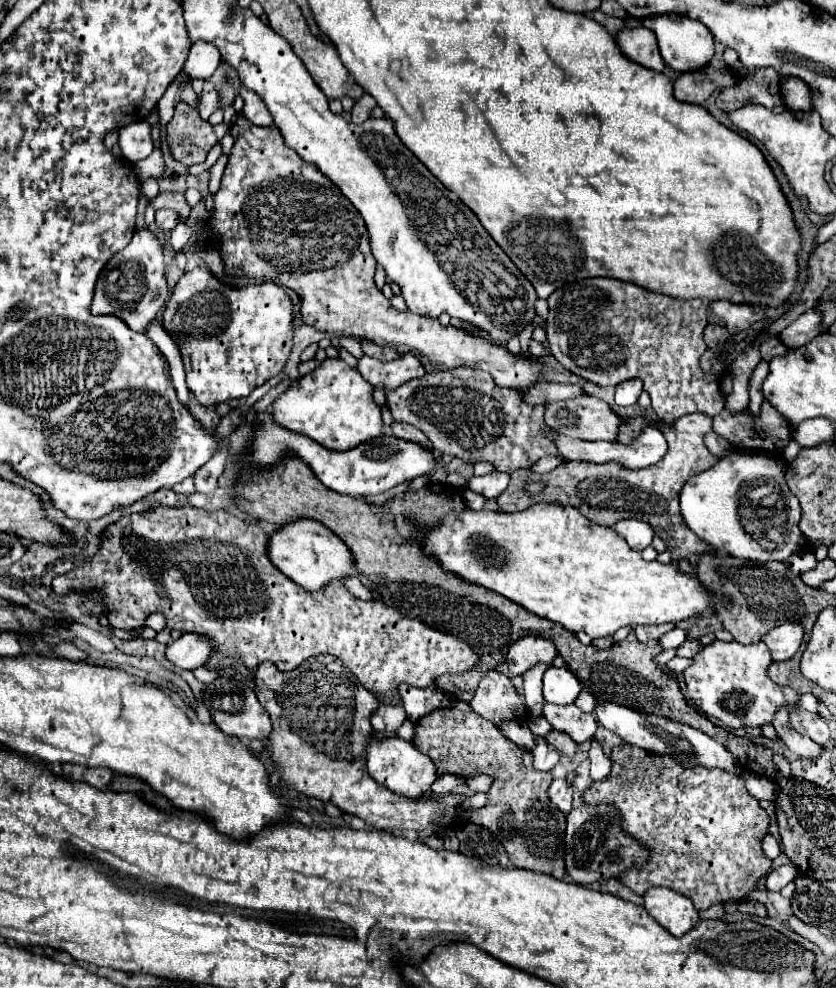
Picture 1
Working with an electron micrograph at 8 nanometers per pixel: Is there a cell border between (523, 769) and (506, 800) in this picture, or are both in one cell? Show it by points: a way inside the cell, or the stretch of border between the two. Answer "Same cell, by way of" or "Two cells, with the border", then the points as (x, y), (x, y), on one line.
Same cell, by way of (508, 795)

